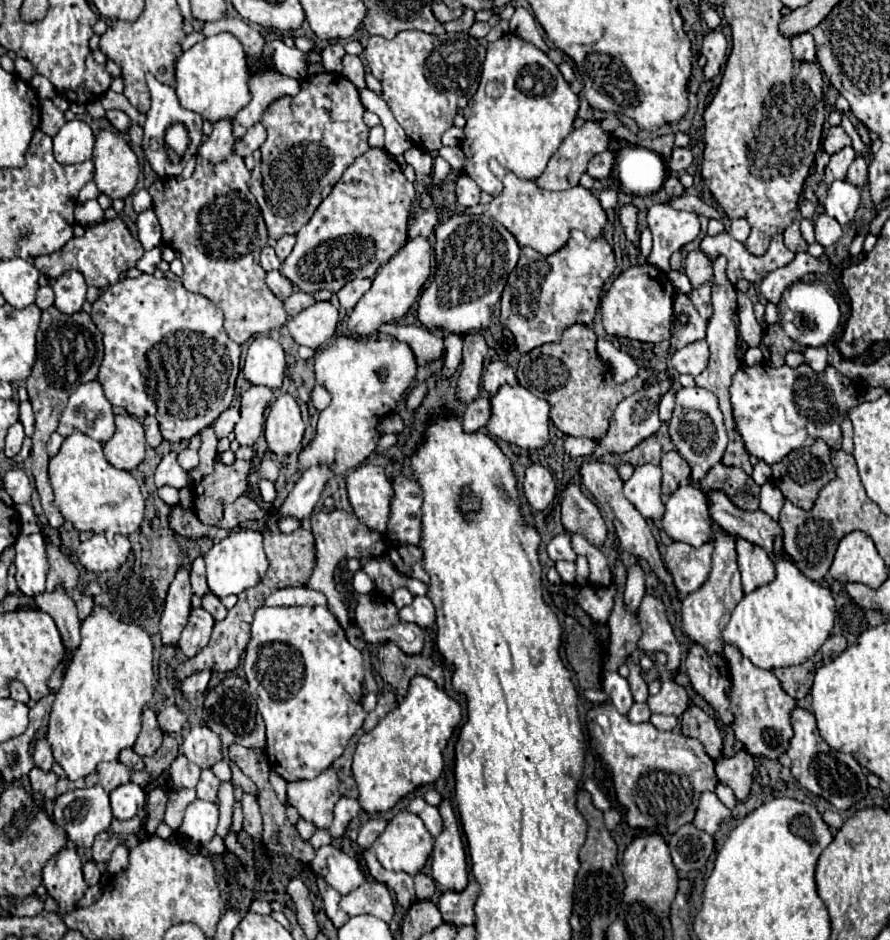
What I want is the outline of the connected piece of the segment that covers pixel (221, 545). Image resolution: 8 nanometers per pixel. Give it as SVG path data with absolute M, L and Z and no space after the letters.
M240 530L232 532L232 536L226 536L224 540L218 540L206 554L206 574L208 574L208 586L210 592L216 594L218 598L224 598L228 594L240 594L252 586L256 586L266 570L268 570L268 560L262 548L262 532L253 530Z

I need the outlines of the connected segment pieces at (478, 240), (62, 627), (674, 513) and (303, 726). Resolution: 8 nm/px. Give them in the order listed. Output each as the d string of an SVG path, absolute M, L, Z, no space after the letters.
M450 212L436 226L438 268L418 302L418 318L428 328L446 328L456 334L484 330L490 324L494 304L500 302L508 274L514 270L520 246L516 238L488 216Z
M56 588L54 594L38 594L34 604L36 608L48 612L54 618L66 652L74 652L80 646L80 620L74 600L62 588Z
M682 484L666 502L662 518L664 532L690 546L702 546L714 538L714 520L708 512L706 494L694 484Z
M262 606L262 608L258 608L256 616L254 616L254 622L252 622L252 638L248 642L246 656L244 656L244 672L246 672L246 680L250 684L250 692L258 700L258 710L260 710L260 714L264 718L264 724L266 724L266 758L270 762L270 768L276 774L280 774L286 782L316 778L320 772L330 768L332 762L342 756L348 740L362 726L362 722L368 714L362 708L362 702L360 702L362 700L362 680L364 680L362 654L360 654L360 650L356 650L346 640L346 634L344 634L342 626L338 624L334 614L326 606L314 606L314 608L310 608L310 606L294 606L294 608L266 608L266 606Z

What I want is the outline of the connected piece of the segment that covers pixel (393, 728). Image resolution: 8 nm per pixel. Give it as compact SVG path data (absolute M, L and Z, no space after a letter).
M414 676L404 702L358 740L352 776L358 784L362 810L368 814L386 812L416 788L432 784L442 772L442 750L460 718L462 710L456 700L436 688L430 678Z

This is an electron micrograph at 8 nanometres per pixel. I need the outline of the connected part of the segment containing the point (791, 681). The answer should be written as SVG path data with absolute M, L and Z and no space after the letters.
M820 654L810 658L804 664L798 666L788 666L788 668L774 668L774 676L780 680L784 692L796 700L802 700L812 684L812 674L816 670L816 664L820 660Z

